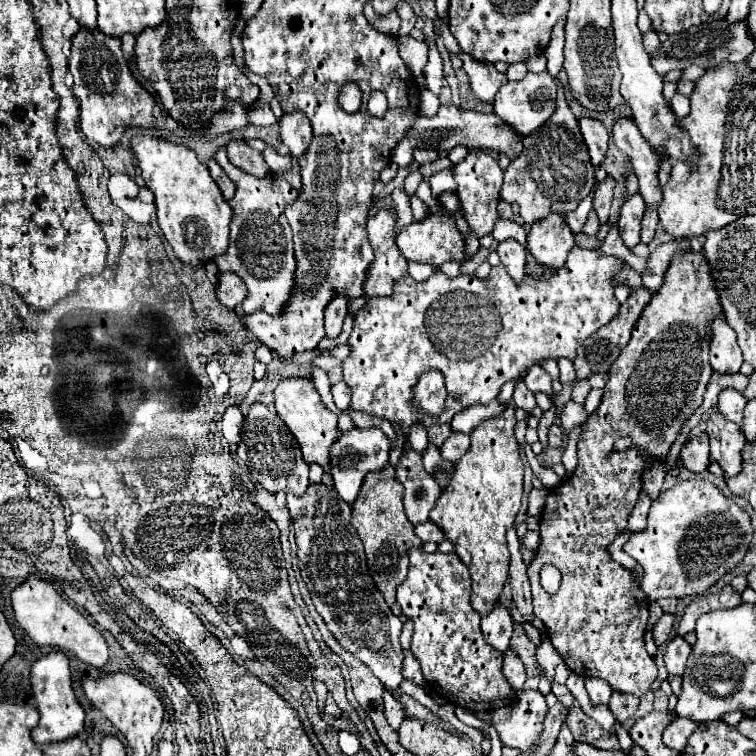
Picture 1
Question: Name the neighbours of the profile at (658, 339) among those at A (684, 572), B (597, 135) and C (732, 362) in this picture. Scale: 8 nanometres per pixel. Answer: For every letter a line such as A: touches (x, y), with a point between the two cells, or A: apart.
A: touches (645, 593)
B: apart
C: touches (708, 341)

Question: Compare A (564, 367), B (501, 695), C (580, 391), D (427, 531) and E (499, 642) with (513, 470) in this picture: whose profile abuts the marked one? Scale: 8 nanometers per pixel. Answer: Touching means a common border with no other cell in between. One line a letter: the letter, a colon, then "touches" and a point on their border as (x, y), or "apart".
A: apart
B: touches (470, 582)
C: apart
D: touches (439, 527)
E: touches (491, 609)

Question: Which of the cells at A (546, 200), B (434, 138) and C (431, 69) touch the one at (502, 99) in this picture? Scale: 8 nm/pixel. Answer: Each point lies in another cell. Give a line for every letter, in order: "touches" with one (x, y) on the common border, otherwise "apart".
A: touches (544, 122)
B: touches (507, 124)
C: apart

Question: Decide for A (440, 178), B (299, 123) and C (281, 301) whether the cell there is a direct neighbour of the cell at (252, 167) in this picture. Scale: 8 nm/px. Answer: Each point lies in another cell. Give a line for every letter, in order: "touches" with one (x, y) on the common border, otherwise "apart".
A: apart
B: apart
C: touches (242, 168)

